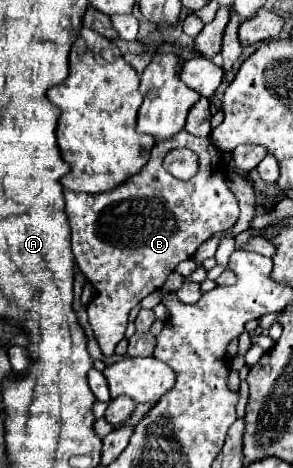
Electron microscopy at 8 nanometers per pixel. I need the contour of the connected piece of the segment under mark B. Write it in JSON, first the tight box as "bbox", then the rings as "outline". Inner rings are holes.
{"bbox":[65,131,239,357],"outline":[[[179,131],[177,135],[173,135],[173,139],[165,139],[157,143],[141,175],[131,177],[127,183],[115,187],[109,193],[89,195],[89,193],[65,191],[65,203],[67,203],[65,211],[71,223],[75,261],[95,289],[95,295],[87,305],[87,317],[89,317],[87,321],[105,357],[111,357],[115,351],[115,345],[125,337],[129,311],[135,305],[139,305],[143,297],[161,289],[169,273],[173,273],[181,261],[191,259],[203,241],[207,241],[215,233],[221,233],[233,227],[239,217],[239,205],[235,195],[227,187],[227,179],[221,167],[221,155],[217,147],[213,147],[209,139],[189,135],[187,131]],[[177,147],[187,147],[199,155],[199,171],[191,181],[175,179],[171,173],[163,169],[163,157]]]}

